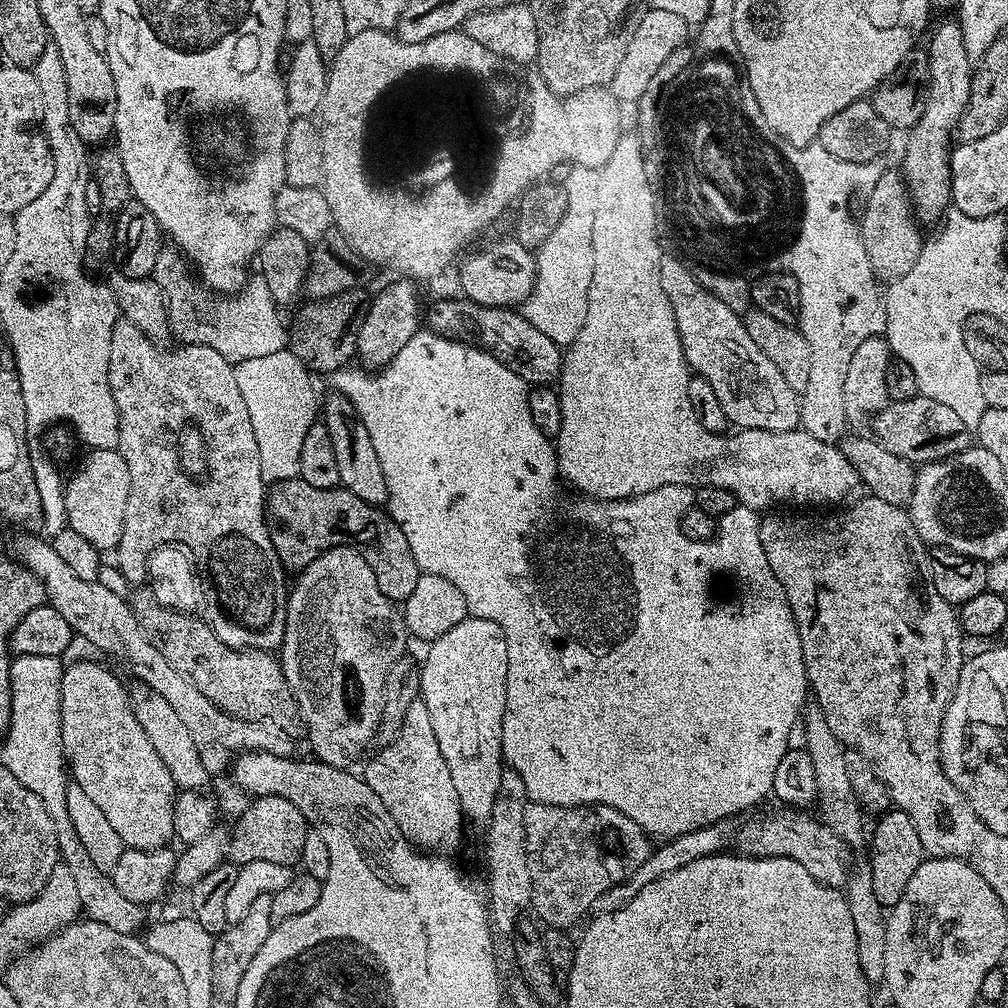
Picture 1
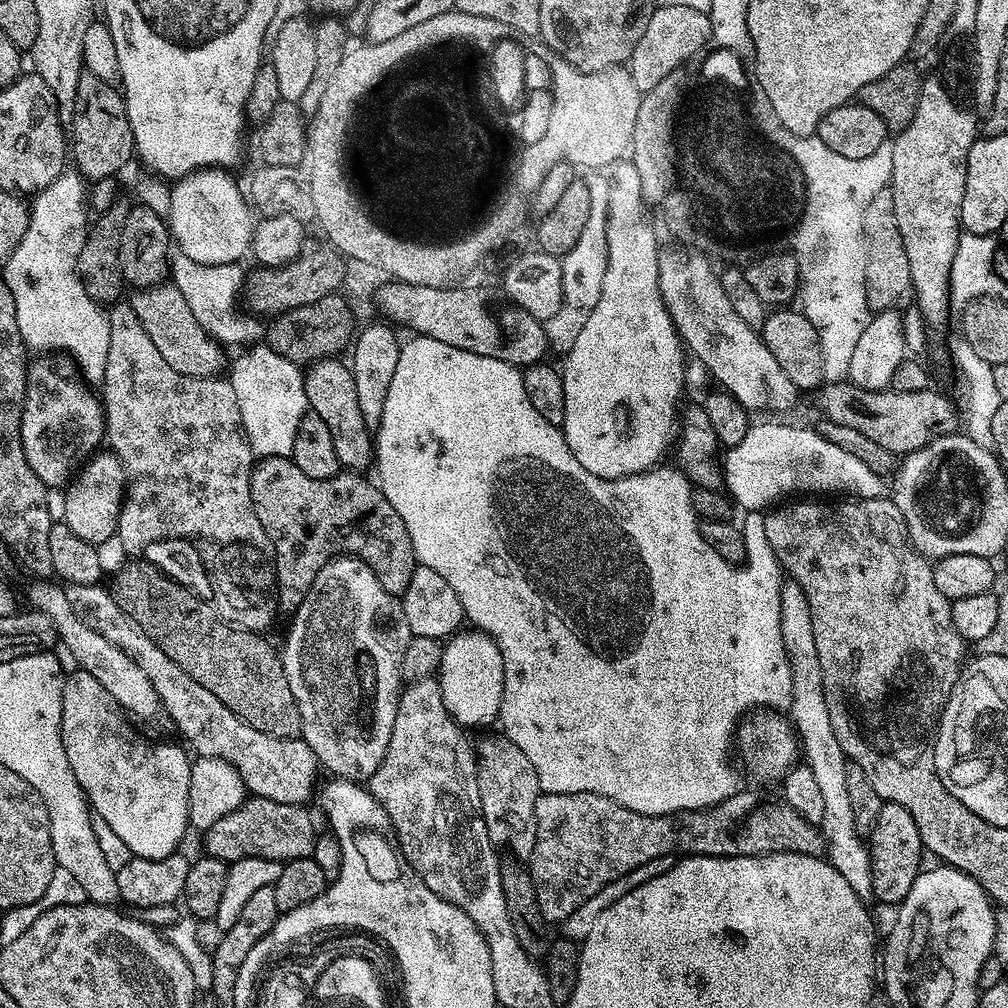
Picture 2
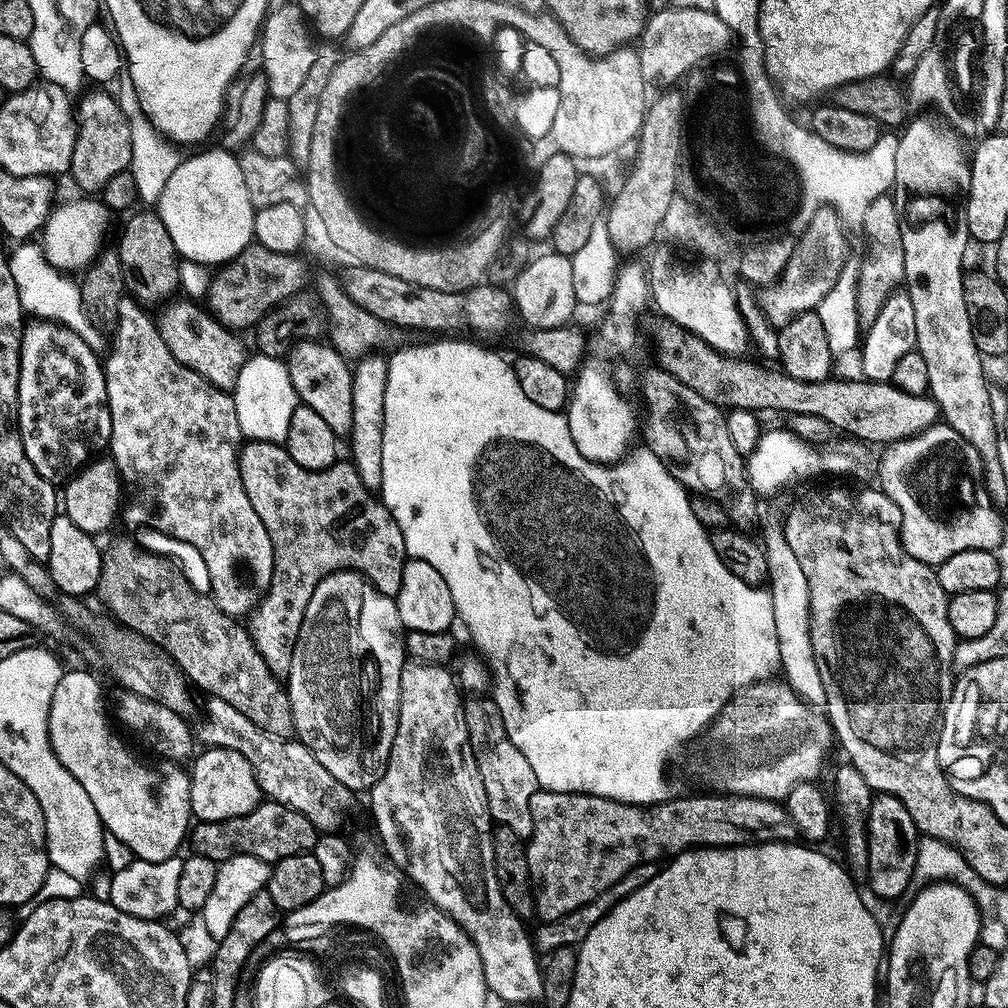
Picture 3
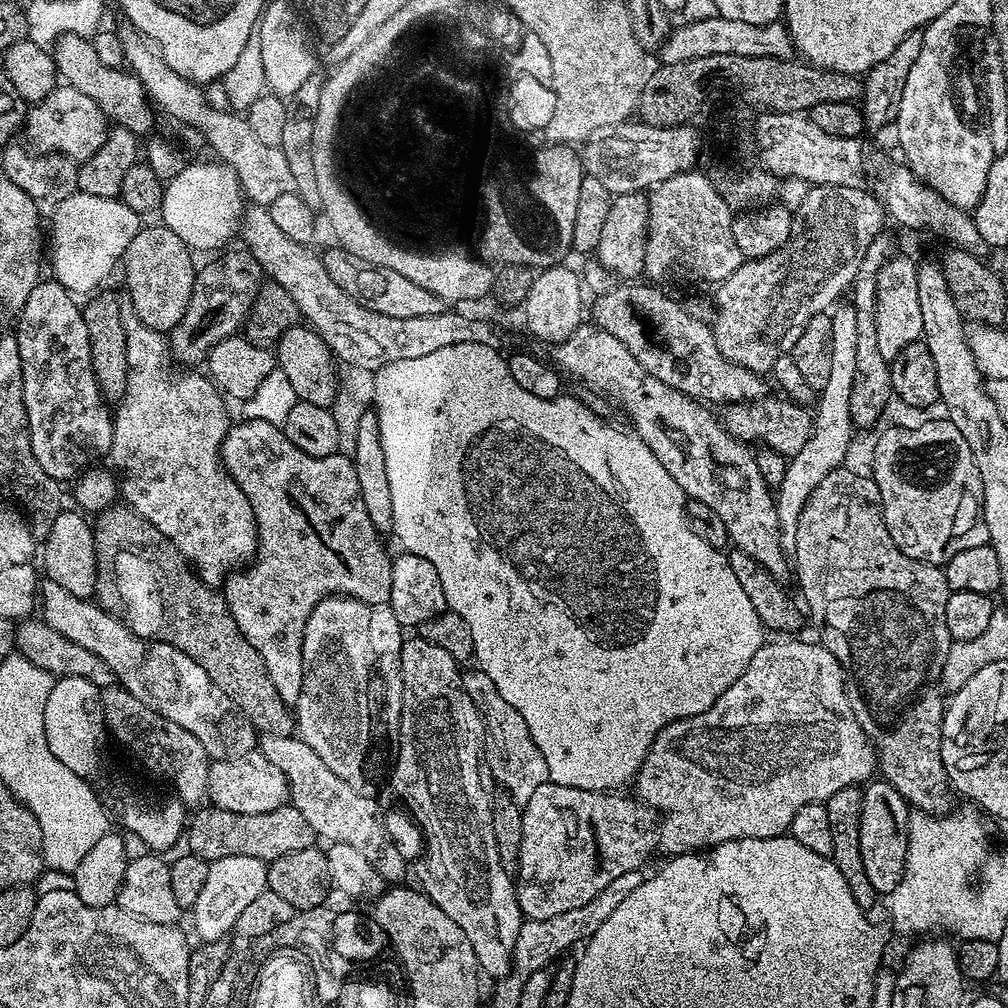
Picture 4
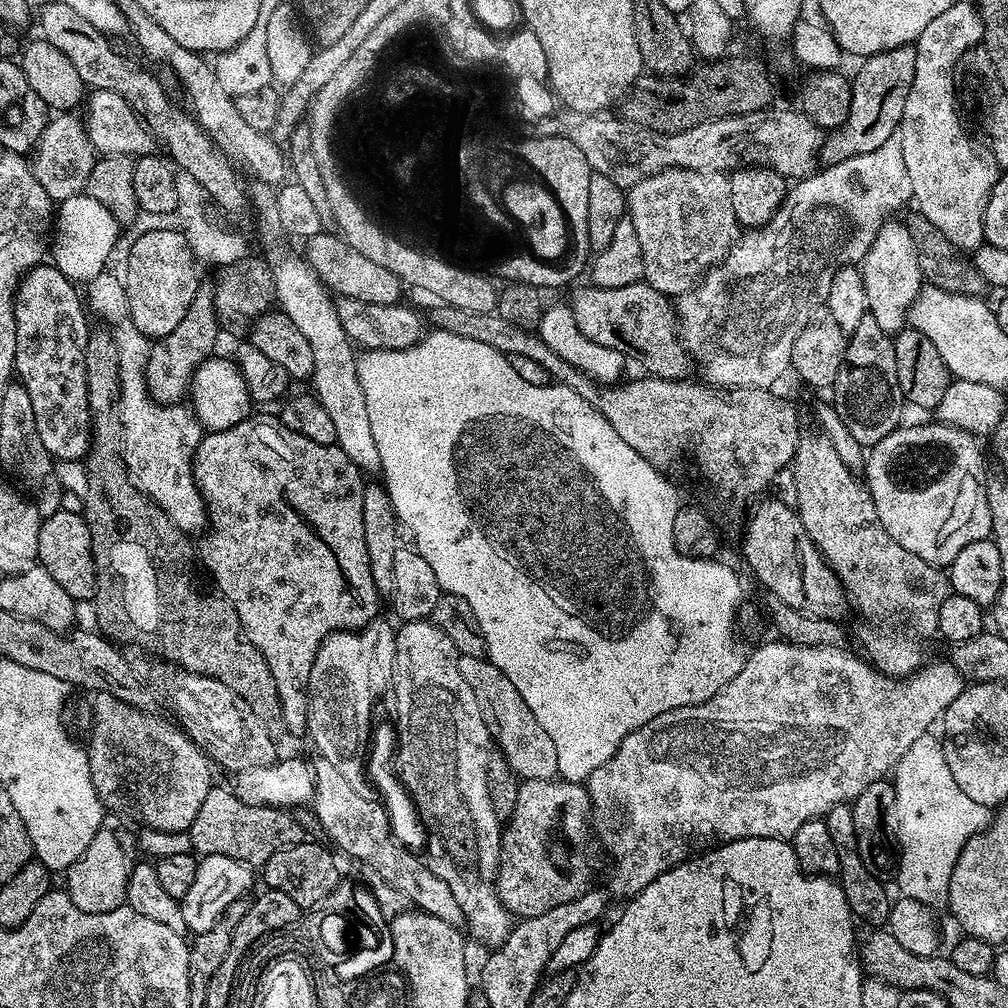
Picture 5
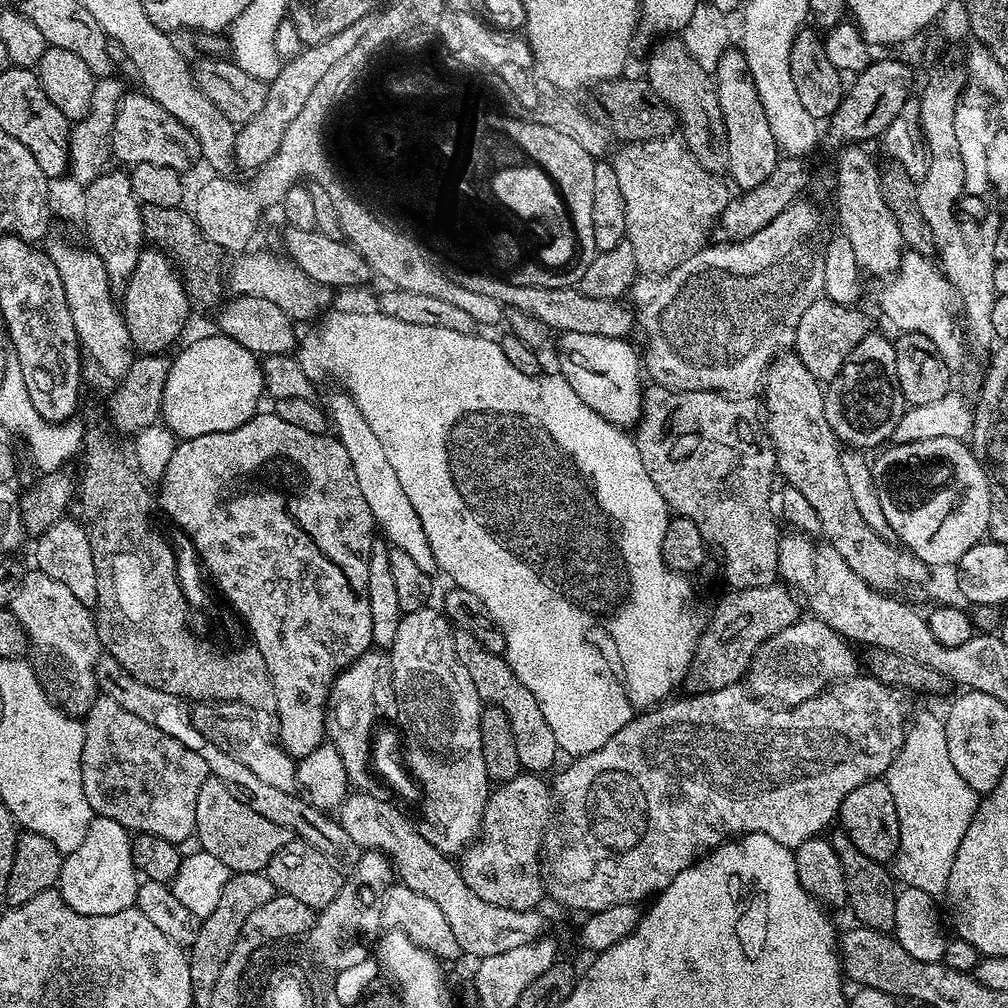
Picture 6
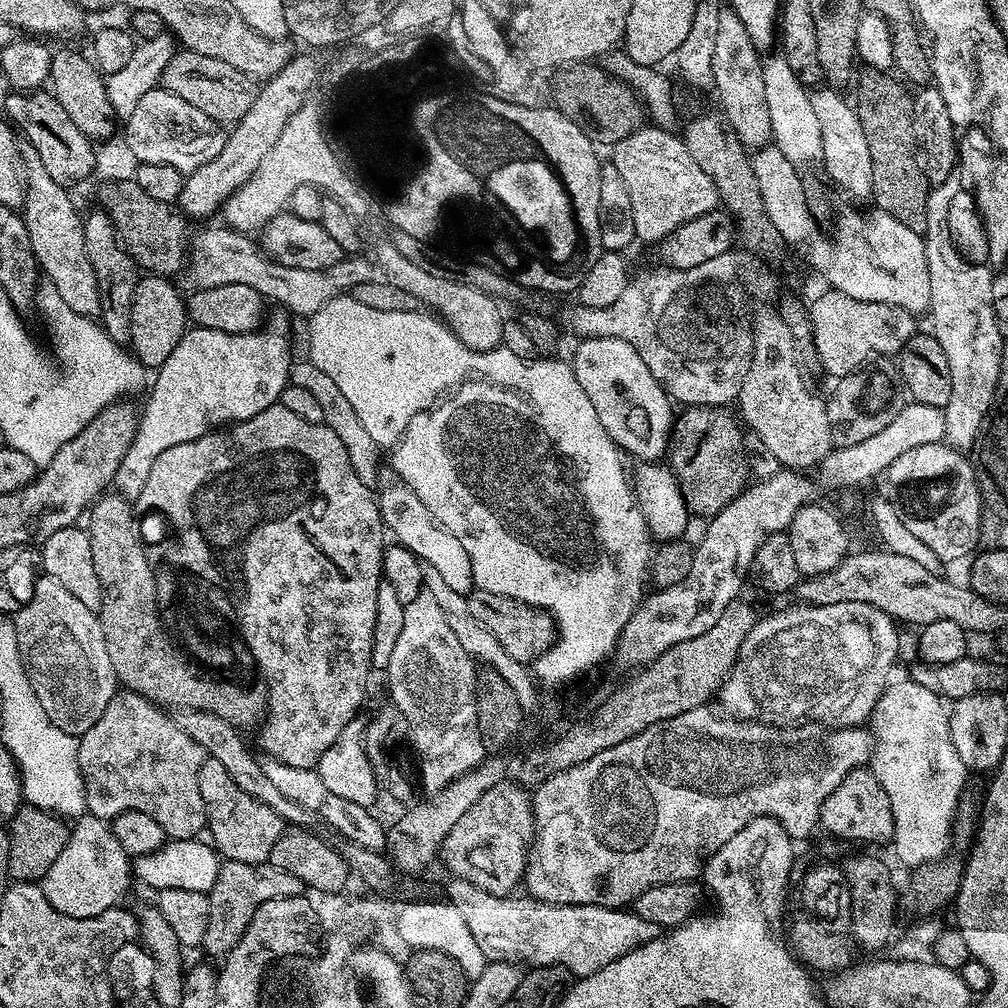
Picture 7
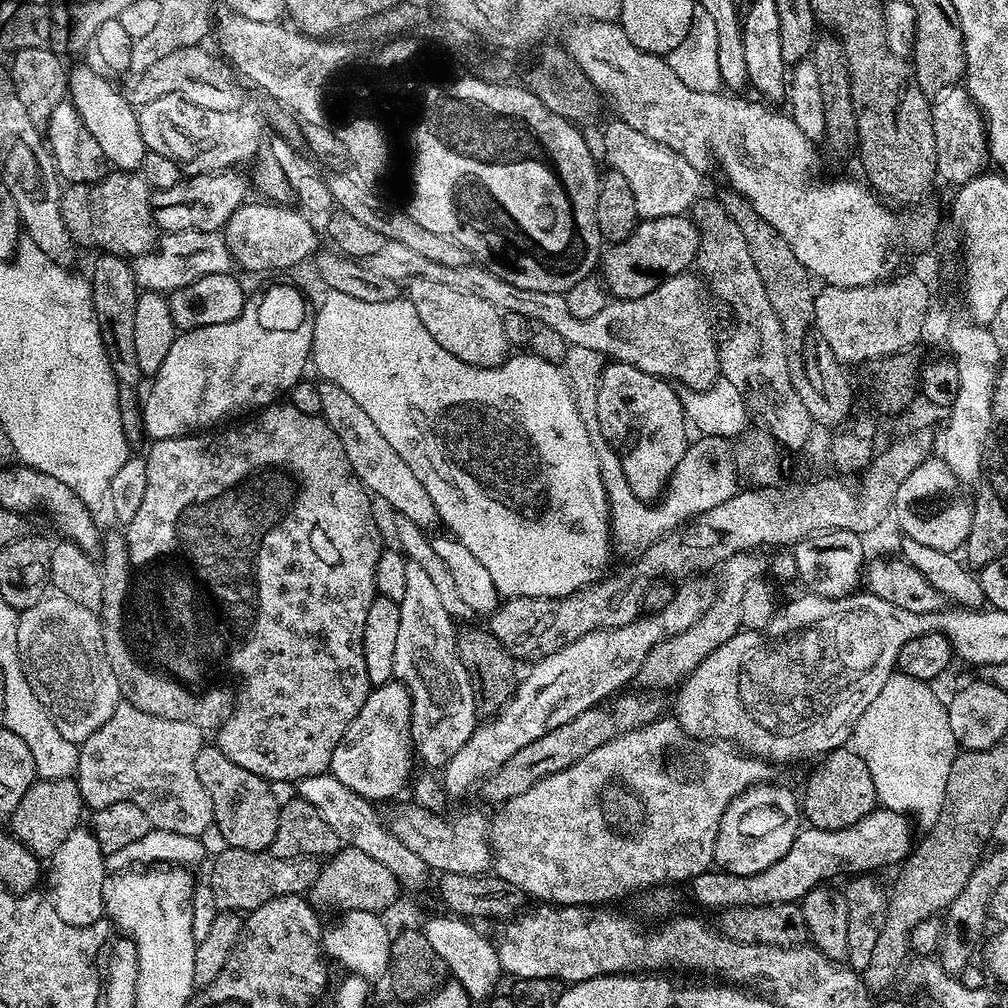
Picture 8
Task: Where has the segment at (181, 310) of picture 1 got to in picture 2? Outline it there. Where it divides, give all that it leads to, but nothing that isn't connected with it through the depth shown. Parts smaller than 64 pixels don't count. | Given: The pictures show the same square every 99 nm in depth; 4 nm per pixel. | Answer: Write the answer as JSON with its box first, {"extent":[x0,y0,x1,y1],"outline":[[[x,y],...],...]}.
{"extent":[170,253,264,346],"outline":[[[175,253],[170,260],[170,280],[171,283],[178,286],[178,290],[182,294],[182,298],[186,299],[186,304],[190,307],[190,312],[198,321],[198,326],[202,327],[212,340],[222,346],[238,346],[240,344],[257,343],[264,334],[263,323],[260,324],[257,317],[247,314],[242,314],[238,310],[240,297],[243,291],[243,284],[246,279],[246,270],[242,268],[241,263],[226,263],[224,265],[206,265],[200,264],[188,258],[182,253]]]}

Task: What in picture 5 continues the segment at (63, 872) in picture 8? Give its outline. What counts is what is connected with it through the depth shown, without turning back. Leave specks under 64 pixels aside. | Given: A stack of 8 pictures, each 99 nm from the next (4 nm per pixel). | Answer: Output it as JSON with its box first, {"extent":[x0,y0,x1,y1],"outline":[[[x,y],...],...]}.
{"extent":[66,822,134,914],"outline":[[[105,822],[100,825],[98,834],[82,850],[82,858],[74,862],[66,870],[68,897],[78,906],[78,910],[86,910],[90,914],[102,914],[121,907],[126,901],[126,886],[130,882],[130,874],[134,857],[134,836],[120,824]]]}

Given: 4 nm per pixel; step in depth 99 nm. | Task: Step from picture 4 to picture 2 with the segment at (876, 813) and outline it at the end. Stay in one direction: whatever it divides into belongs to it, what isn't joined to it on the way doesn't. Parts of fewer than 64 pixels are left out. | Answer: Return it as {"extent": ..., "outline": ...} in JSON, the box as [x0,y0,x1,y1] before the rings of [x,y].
{"extent":[866,802,926,906],"outline":[[[885,802],[882,810],[878,810],[878,822],[874,822],[866,843],[874,874],[873,897],[884,904],[899,906],[906,894],[910,894],[910,886],[914,886],[922,870],[920,855],[926,852],[918,826],[914,826],[914,818],[910,818],[909,812],[902,810],[902,806]]]}

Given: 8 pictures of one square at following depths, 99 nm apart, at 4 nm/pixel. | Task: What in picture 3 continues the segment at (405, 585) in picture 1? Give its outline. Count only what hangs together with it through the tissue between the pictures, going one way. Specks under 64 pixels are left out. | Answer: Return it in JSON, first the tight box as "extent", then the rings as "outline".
{"extent":[240,440,409,678],"outline":[[[248,440],[240,450],[240,473],[250,506],[258,510],[258,518],[262,518],[262,526],[266,526],[266,534],[270,534],[274,550],[272,584],[247,617],[246,627],[268,669],[277,678],[284,678],[294,658],[298,630],[306,614],[306,606],[310,606],[310,594],[314,594],[322,578],[335,572],[355,570],[379,592],[395,598],[402,586],[404,561],[409,559],[409,555],[392,511],[384,505],[383,499],[374,495],[373,489],[367,488],[362,478],[358,478],[358,470],[350,462],[337,462],[322,470],[306,470],[306,466],[298,466],[298,462],[290,458],[283,443]]]}

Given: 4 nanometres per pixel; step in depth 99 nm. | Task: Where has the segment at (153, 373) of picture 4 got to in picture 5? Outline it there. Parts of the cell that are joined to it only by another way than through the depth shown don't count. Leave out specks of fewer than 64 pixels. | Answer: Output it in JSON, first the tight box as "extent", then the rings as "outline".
{"extent":[86,272,208,534],"outline":[[[100,272],[87,282],[86,304],[91,315],[96,315],[106,325],[118,352],[122,414],[120,447],[124,465],[136,489],[154,501],[172,519],[174,526],[186,534],[203,533],[208,524],[208,509],[204,507],[204,499],[196,489],[196,479],[192,473],[192,459],[202,435],[200,420],[191,407],[183,403],[159,404],[152,400],[146,386],[146,362],[152,344],[130,318],[130,302],[126,298],[123,279],[119,275],[111,276],[110,272]]]}

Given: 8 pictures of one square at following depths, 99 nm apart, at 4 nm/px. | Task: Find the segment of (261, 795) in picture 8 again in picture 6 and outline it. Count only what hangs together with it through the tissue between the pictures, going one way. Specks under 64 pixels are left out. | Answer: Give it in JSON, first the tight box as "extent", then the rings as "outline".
{"extent":[194,775,294,873],"outline":[[[208,775],[206,782],[202,782],[202,790],[198,790],[198,802],[194,806],[196,831],[203,852],[214,854],[222,866],[228,868],[229,873],[264,872],[270,858],[282,850],[282,846],[290,843],[294,837],[286,826],[274,826],[262,814],[250,810],[246,802],[236,797],[217,776]]]}

